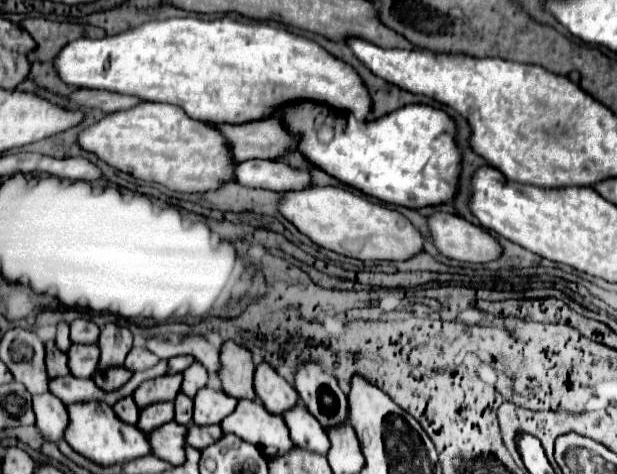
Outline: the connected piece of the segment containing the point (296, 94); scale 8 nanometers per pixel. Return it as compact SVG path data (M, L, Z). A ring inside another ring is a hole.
M194 17L150 21L136 29L128 29L120 35L104 39L76 39L60 51L60 57L56 57L54 65L62 81L68 85L108 89L124 95L144 97L144 101L178 105L188 113L188 117L212 125L242 125L260 121L274 115L280 105L294 101L314 101L328 105L336 111L350 113L360 121L368 121L372 111L372 97L352 65L332 57L326 49L306 37L298 37L286 29L278 29L276 25L260 21L242 23L230 17L216 21L202 21Z

